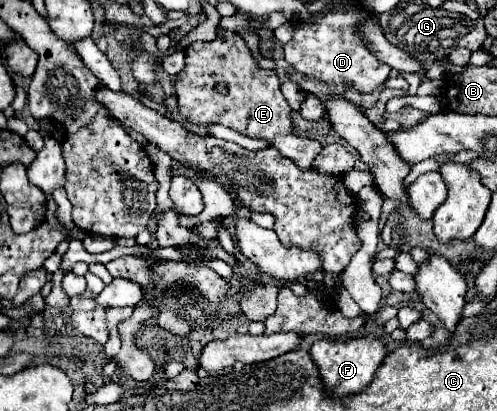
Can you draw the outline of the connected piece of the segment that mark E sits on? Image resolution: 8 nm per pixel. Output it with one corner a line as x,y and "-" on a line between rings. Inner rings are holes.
220,31
214,41
196,41
186,49
186,65
180,77
176,77
174,91
178,97
178,113
184,121
194,125
220,123
250,139
264,139
302,169
308,169
324,147
320,141
300,137
292,131
292,109
280,93
276,71
260,69
244,39
232,31
-
220,83
226,85
226,93
216,89

